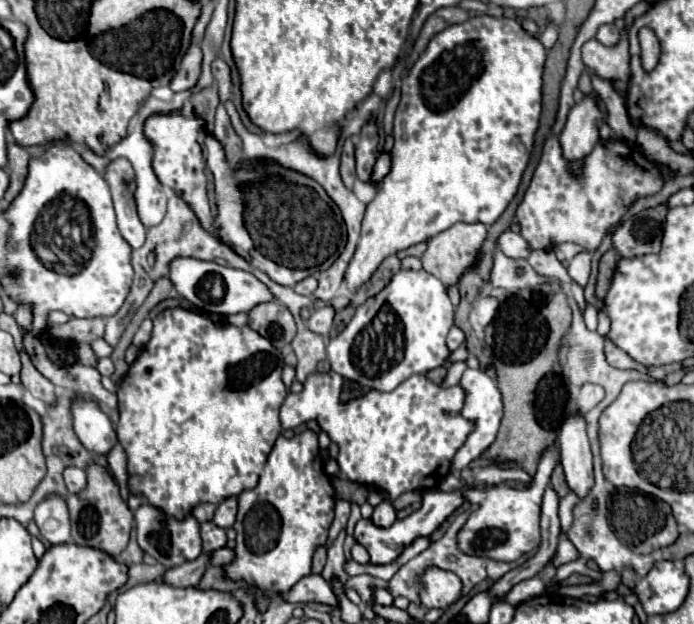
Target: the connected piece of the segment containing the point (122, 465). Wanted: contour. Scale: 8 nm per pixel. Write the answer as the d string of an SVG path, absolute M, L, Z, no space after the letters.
M114 447L110 453L108 453L108 463L110 463L110 469L114 471L118 483L120 483L120 495L124 501L128 501L128 483L126 483L126 455L124 455L124 449L122 447Z

